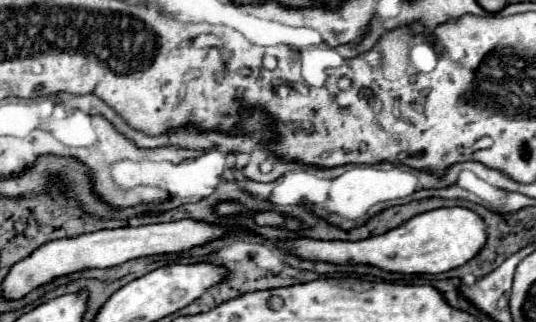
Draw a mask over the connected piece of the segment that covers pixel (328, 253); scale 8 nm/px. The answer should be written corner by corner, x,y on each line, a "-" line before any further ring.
449,207
433,209
421,215
415,215
407,221
405,227
391,229
379,237
365,241
315,241
315,239
293,239
283,241
281,247
293,255
311,261
329,261
329,263
369,263
393,273
443,273
465,265
473,259
487,243
487,225
485,221
467,207

